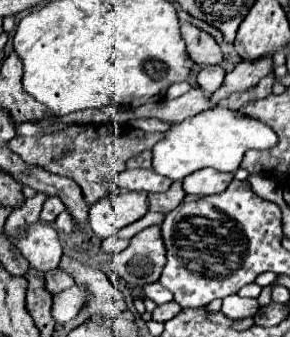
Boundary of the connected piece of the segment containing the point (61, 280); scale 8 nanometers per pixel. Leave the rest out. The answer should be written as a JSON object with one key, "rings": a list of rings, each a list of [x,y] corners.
{"rings":[[[53,269],[53,271],[45,273],[45,281],[47,281],[47,291],[49,293],[61,293],[63,289],[69,289],[69,287],[75,285],[73,277],[67,275],[61,269]]]}

